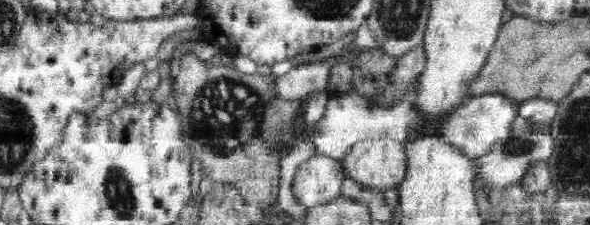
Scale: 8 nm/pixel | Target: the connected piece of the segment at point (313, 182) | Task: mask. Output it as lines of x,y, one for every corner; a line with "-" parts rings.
312,155
302,161
292,179
294,199
309,209
341,195
340,165
341,161
326,156

